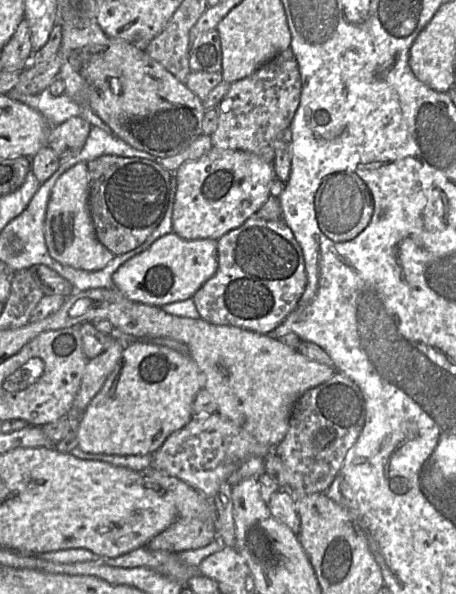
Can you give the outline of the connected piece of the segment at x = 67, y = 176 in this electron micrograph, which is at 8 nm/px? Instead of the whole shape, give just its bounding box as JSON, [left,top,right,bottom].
[44,162,114,271]

